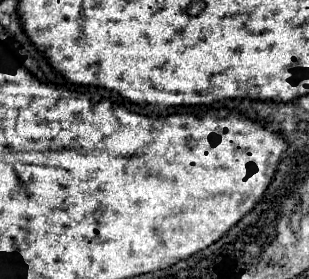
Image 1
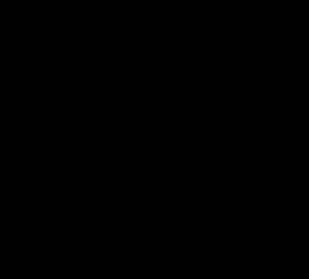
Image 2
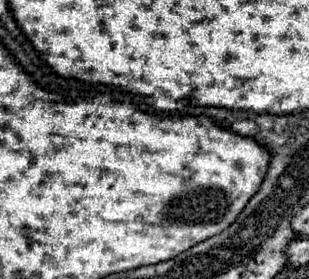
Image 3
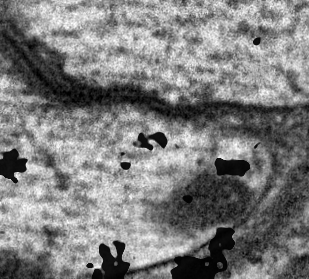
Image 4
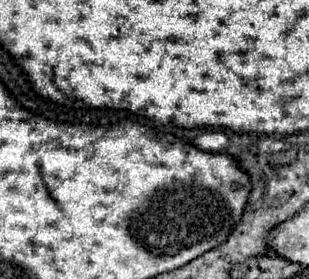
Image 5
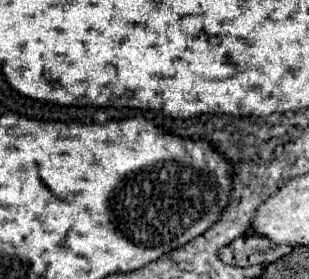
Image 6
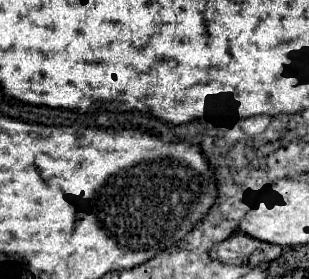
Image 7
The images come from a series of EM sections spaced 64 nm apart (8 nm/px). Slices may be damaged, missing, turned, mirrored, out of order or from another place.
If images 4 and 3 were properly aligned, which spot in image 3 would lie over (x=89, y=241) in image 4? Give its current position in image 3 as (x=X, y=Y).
(x=72, y=241)

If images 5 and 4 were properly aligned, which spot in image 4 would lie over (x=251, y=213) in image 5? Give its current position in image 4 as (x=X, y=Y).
(x=265, y=191)

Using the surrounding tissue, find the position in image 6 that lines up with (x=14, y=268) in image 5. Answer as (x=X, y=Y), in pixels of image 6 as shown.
(x=14, y=264)

